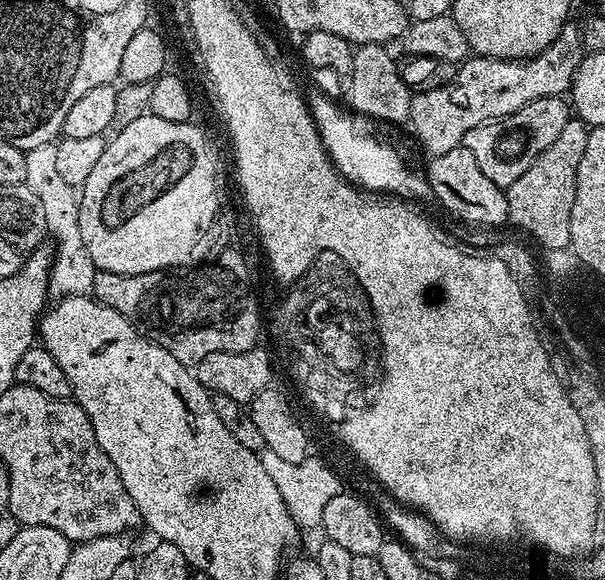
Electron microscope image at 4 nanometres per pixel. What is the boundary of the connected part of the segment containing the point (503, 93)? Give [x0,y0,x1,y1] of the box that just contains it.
[407,23,586,155]

